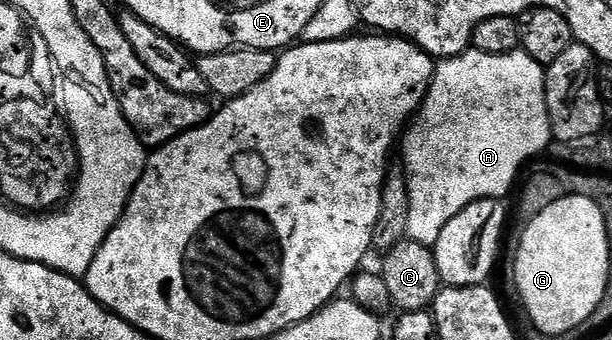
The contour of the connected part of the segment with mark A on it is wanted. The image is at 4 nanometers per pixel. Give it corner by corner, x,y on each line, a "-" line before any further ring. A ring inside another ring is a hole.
472,47
466,49
457,57
446,57
436,62
433,71
433,82
429,84
425,101
403,137
403,145
405,141
403,168
405,174
409,177
409,194
411,195
411,212
407,215
408,240
432,247
439,239
439,231
443,231
443,227
447,227
447,223
451,223
451,219
455,219
455,215
459,215
459,211
463,211
463,207
467,207
476,201
504,198
503,195
512,187
513,180
516,179
517,172
521,169
521,164
528,157
533,157
536,153
543,152
544,149
546,152
550,148
549,112
545,106
545,70
546,66
540,65
535,59
531,59
531,55
527,55
523,51
491,55

